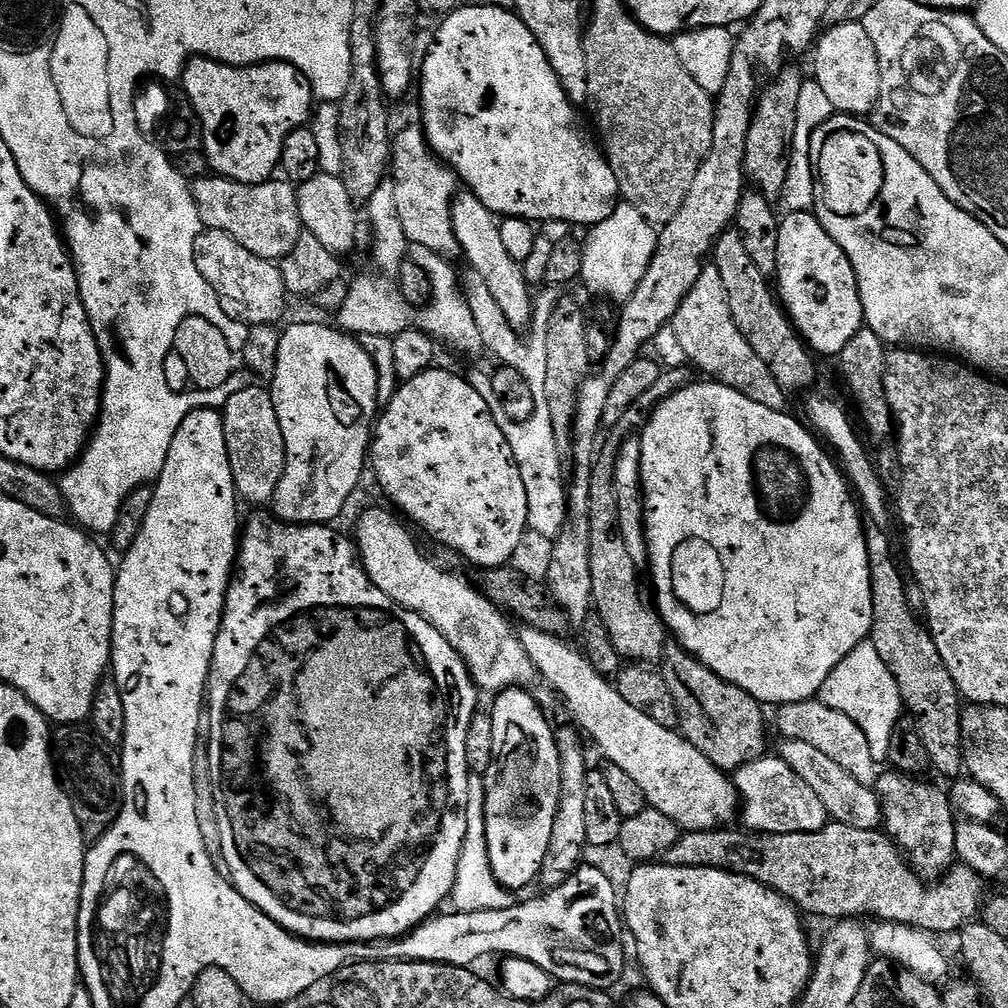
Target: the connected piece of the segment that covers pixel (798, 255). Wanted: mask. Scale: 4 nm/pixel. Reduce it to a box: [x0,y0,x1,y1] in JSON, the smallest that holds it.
[774,212,865,357]

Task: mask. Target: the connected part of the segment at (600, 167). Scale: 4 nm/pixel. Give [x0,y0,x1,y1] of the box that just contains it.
[418,7,621,226]

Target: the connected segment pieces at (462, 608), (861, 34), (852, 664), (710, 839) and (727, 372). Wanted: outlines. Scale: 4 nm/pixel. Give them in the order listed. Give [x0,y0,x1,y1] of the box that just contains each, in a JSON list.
[[354,508,538,694],[814,21,881,116],[818,642,902,761],[663,822,986,934],[675,267,785,409]]

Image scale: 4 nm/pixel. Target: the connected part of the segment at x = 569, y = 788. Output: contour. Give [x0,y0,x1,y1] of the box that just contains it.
[540,726,590,887]

